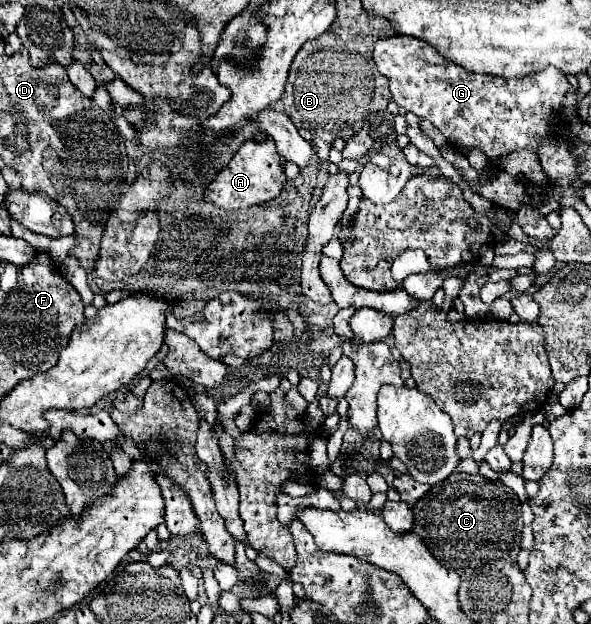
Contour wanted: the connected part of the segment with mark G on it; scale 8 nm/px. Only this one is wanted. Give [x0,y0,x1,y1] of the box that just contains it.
[373,35,571,165]

